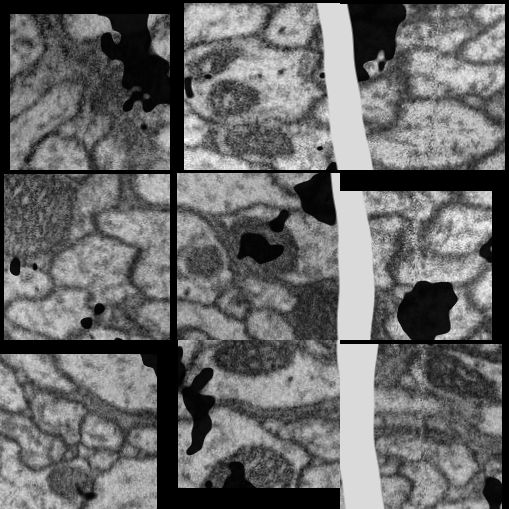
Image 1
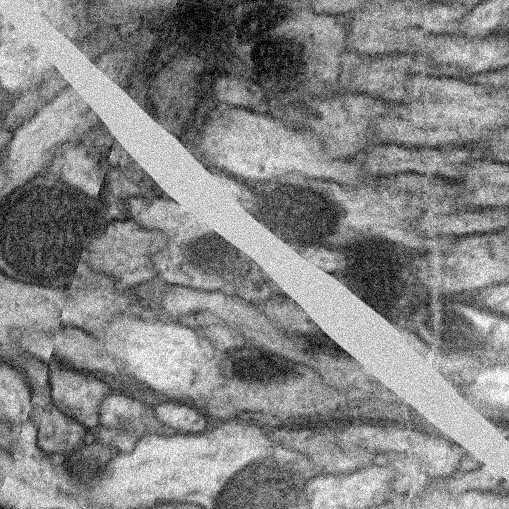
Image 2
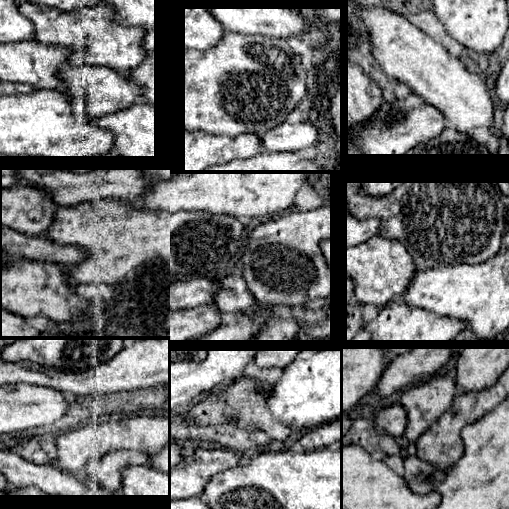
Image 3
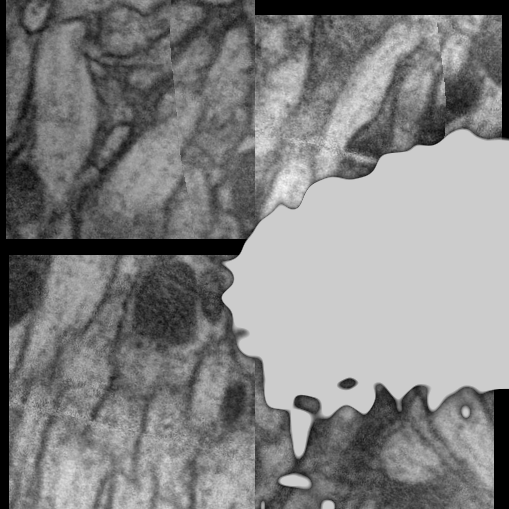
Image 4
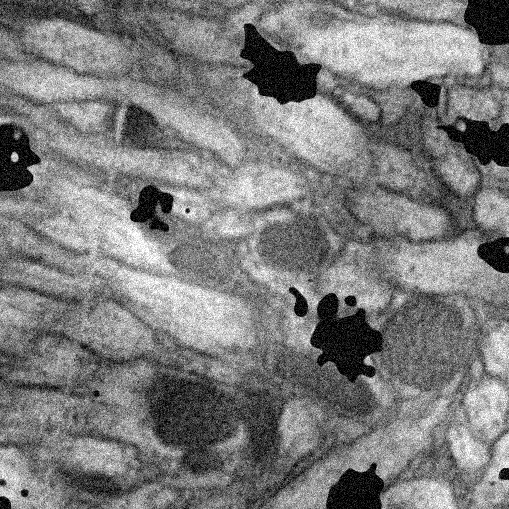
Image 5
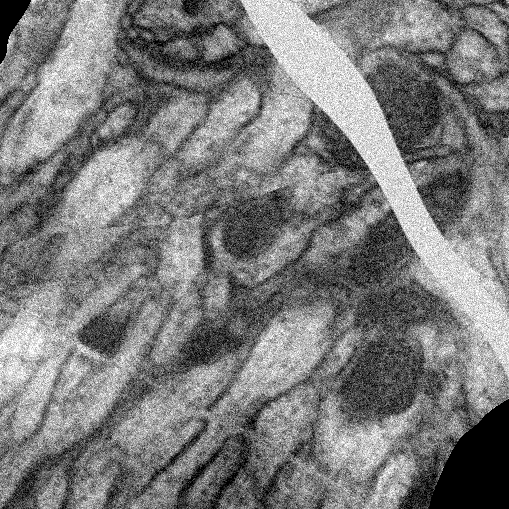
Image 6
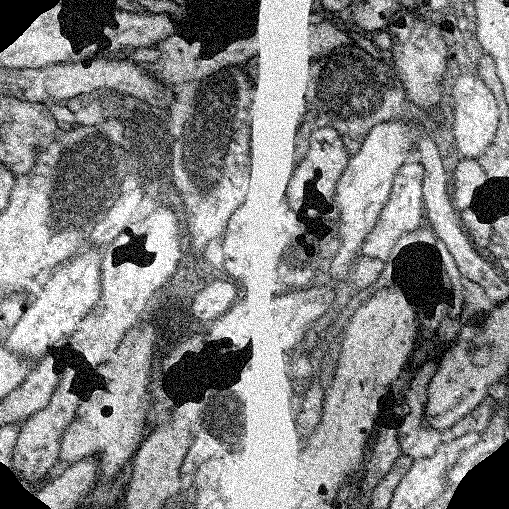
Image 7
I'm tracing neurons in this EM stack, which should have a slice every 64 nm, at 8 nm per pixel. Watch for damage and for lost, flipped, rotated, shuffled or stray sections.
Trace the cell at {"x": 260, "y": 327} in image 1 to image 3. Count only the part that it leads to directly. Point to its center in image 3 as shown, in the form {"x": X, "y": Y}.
{"x": 177, "y": 328}

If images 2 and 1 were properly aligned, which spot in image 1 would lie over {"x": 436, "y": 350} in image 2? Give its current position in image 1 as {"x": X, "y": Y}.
{"x": 424, "y": 387}

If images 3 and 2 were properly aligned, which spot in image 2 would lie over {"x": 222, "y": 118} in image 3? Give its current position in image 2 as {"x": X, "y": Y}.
{"x": 317, "y": 81}

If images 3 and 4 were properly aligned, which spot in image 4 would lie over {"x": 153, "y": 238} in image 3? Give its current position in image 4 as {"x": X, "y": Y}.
{"x": 492, "y": 102}

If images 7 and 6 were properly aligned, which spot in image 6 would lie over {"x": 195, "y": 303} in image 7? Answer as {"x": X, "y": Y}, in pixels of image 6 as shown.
{"x": 222, "y": 324}

